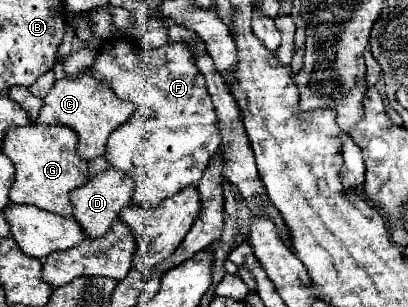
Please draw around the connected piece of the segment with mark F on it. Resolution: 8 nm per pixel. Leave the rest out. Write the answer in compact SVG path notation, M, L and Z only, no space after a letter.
M122 37L102 43L92 75L106 81L122 101L134 103L134 115L108 139L106 159L134 179L132 201L156 207L188 185L198 185L204 167L222 143L218 115L196 67L196 51L180 41L138 51Z

